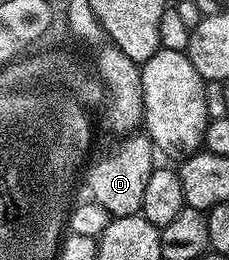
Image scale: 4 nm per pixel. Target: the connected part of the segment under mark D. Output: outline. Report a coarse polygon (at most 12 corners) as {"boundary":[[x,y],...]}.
{"boundary":[[146,134],[86,165],[90,199],[134,216],[156,168]]}

